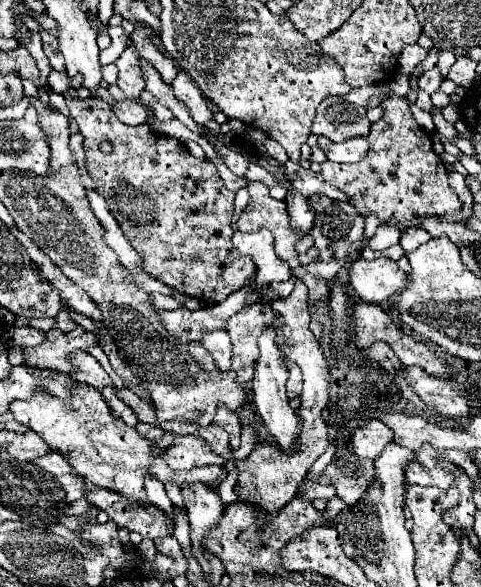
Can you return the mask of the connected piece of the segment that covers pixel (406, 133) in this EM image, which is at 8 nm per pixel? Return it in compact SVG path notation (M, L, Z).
M390 94L380 102L384 116L372 124L370 150L362 162L336 164L326 160L322 164L322 176L338 190L352 198L358 214L376 214L382 220L400 220L402 230L418 226L426 214L458 212L462 202L448 184L448 170L442 166L442 158L432 148L432 136L416 124L408 110L404 96Z

